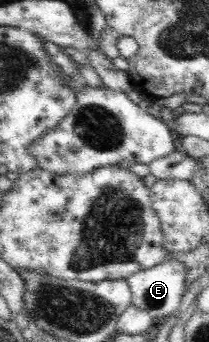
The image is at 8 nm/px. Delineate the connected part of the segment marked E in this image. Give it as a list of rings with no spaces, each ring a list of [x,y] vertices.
[[[163,260],[150,269],[132,273],[125,279],[131,289],[132,305],[152,316],[155,323],[159,323],[174,310],[179,311],[186,285],[186,266],[178,260]]]

